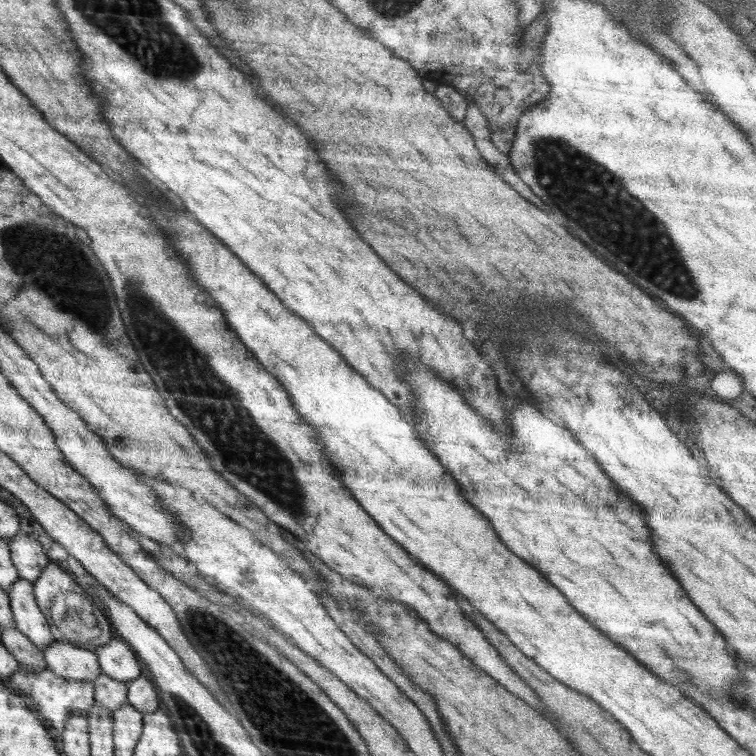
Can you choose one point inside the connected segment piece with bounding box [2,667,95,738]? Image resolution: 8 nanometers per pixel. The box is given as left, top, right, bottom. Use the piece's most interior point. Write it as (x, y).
(56, 699)

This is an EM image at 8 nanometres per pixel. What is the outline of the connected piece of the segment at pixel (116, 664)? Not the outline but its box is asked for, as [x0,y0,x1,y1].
[95,636,141,684]

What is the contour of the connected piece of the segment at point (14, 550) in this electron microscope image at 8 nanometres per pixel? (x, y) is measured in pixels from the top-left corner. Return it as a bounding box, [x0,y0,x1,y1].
[9,530,50,586]

